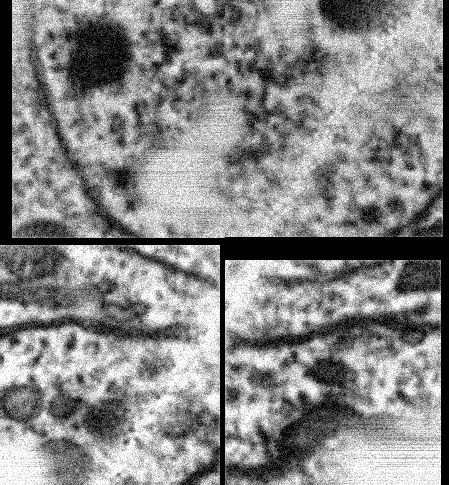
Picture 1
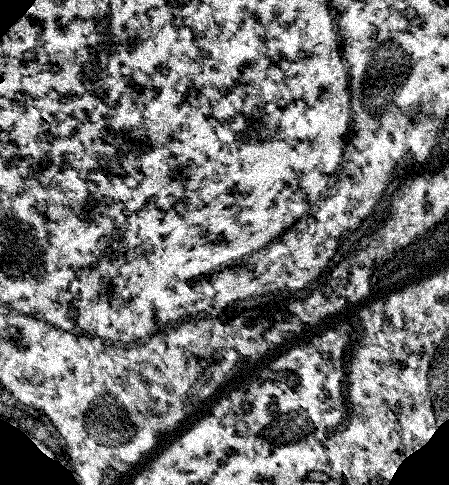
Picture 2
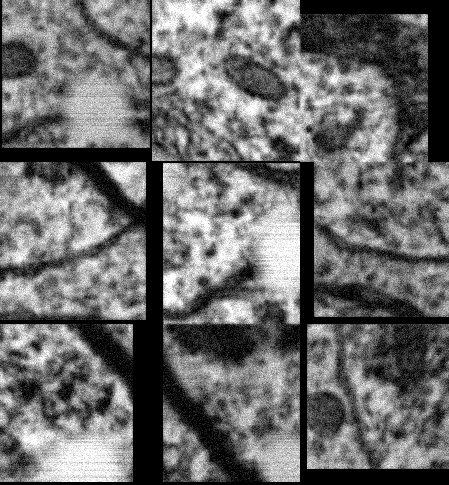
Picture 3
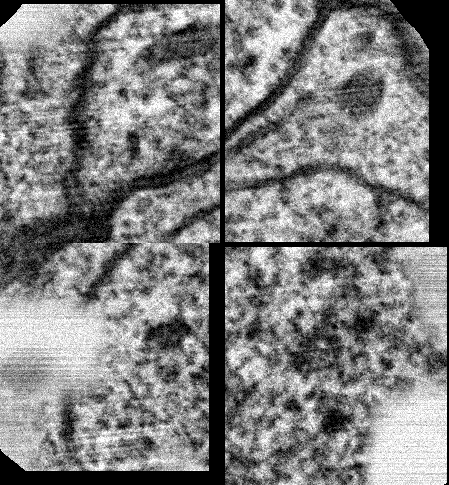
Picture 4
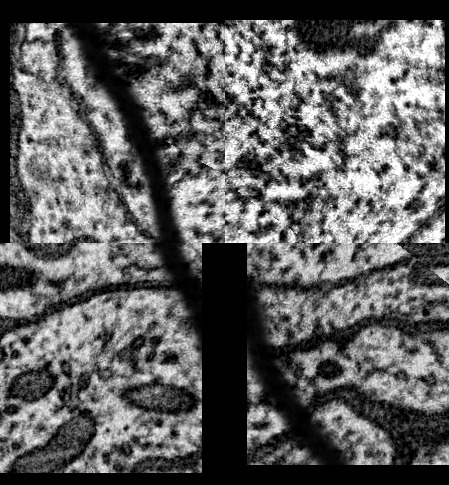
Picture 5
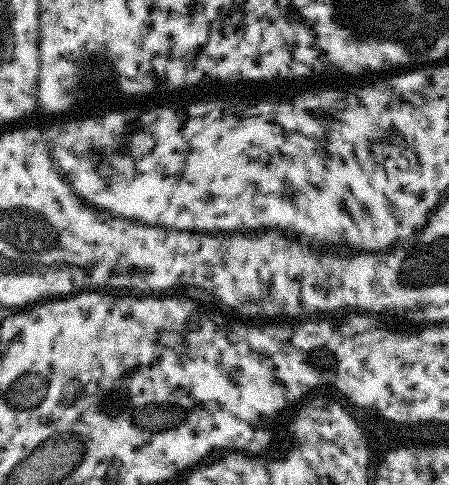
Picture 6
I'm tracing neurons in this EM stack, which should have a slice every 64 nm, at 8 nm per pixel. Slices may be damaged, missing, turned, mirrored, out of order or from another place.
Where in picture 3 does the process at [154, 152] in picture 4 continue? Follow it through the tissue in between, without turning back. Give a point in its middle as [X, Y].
[197, 219]

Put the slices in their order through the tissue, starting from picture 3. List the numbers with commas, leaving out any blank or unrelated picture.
3, 4, 2, 5, 6, 1

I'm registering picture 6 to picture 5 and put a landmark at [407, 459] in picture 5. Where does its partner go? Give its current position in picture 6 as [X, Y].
[383, 460]

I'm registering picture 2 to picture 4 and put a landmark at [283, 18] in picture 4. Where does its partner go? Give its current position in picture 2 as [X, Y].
[163, 473]

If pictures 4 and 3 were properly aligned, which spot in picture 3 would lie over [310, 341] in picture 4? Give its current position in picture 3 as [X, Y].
[81, 410]

